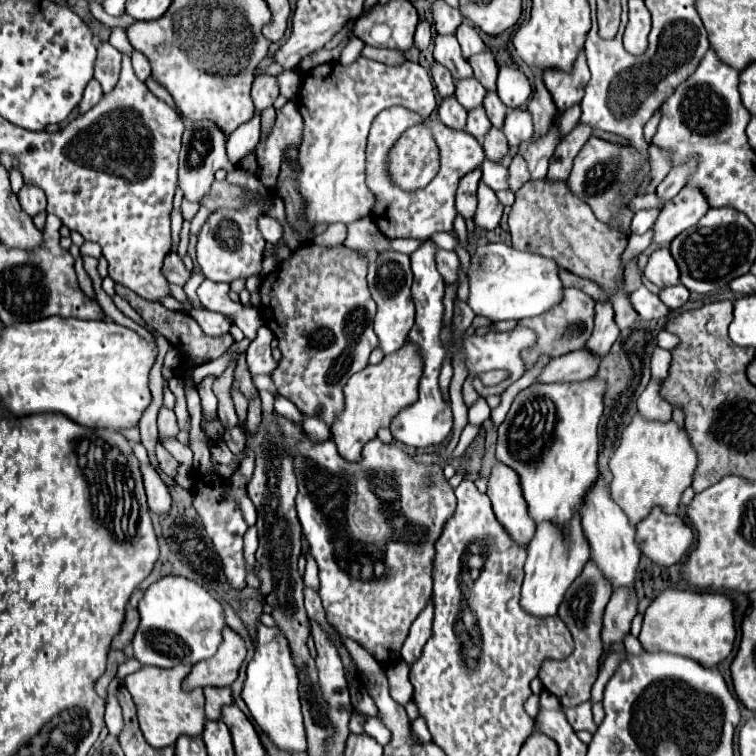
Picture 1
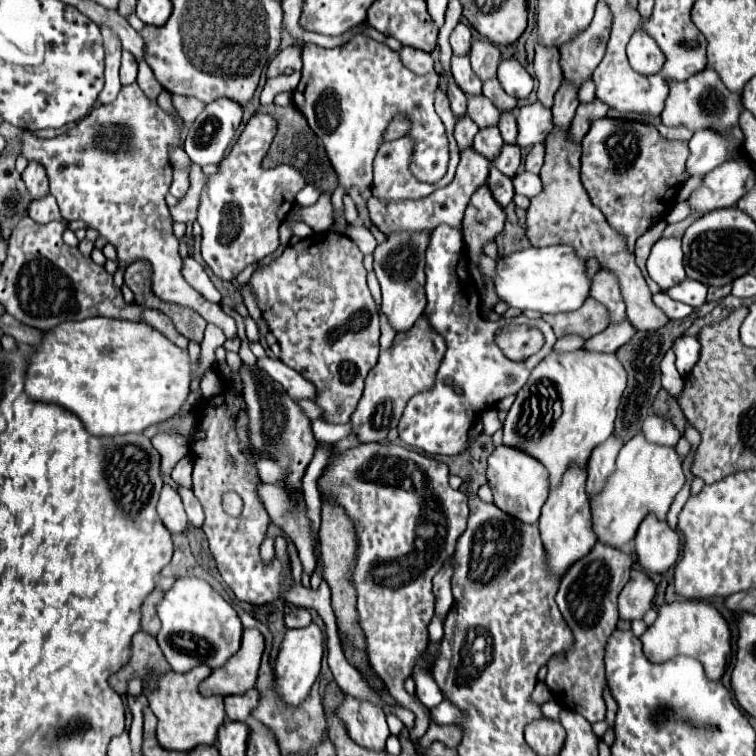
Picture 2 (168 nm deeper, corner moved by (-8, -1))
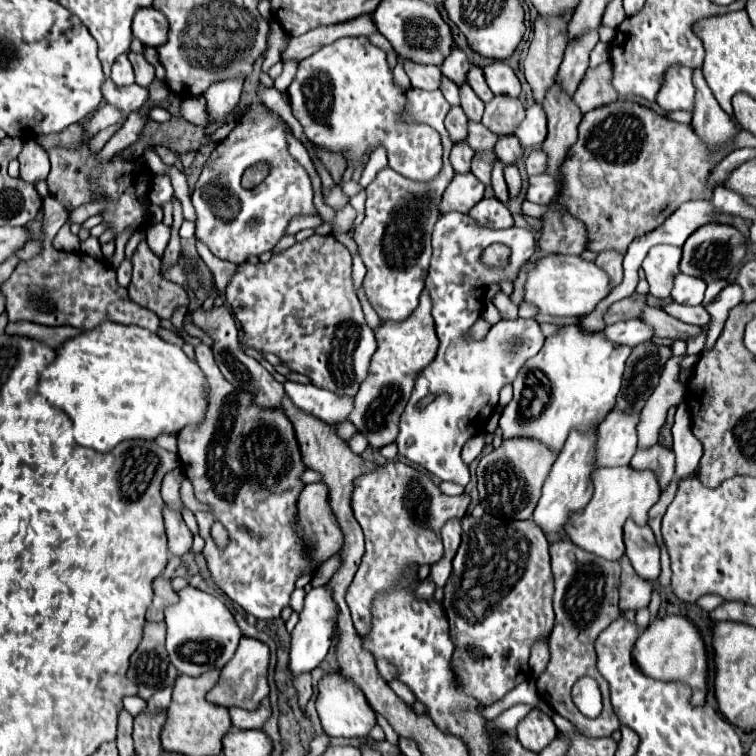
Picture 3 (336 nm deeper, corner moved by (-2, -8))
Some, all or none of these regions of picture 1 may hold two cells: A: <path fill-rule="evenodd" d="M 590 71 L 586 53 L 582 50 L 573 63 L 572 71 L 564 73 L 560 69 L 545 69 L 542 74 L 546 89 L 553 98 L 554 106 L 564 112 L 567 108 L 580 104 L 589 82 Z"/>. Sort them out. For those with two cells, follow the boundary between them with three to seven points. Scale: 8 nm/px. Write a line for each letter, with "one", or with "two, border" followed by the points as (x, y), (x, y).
A: one

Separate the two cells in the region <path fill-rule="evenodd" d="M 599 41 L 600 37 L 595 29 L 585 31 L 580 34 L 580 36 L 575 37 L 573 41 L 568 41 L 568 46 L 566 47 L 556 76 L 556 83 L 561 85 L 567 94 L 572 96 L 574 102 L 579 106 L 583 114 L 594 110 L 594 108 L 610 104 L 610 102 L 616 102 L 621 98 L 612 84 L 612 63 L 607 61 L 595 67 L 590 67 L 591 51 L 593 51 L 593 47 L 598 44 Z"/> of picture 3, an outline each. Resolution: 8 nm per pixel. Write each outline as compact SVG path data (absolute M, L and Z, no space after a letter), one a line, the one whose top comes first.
M590 29L568 41L563 60L559 66L556 83L570 96L575 94L587 67L590 67L590 55L600 37L595 29Z
M610 61L587 67L579 87L572 96L583 114L621 98L615 91L612 79L613 65Z

